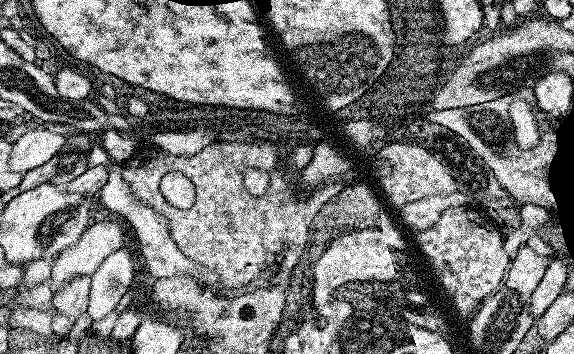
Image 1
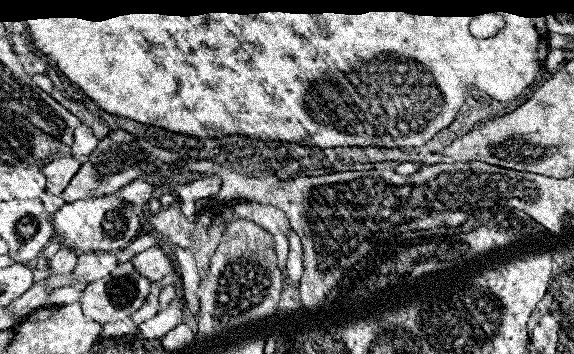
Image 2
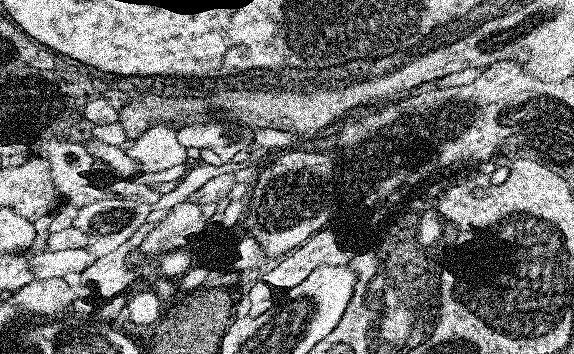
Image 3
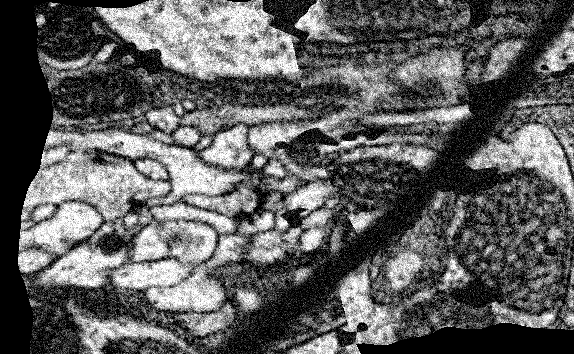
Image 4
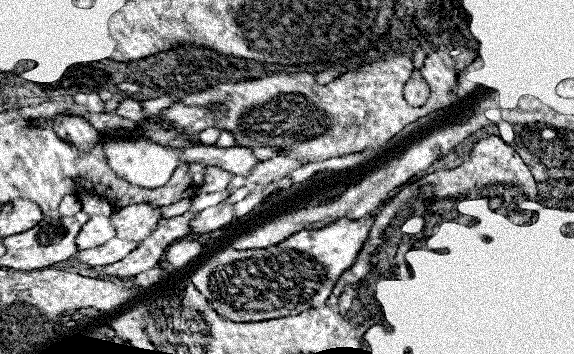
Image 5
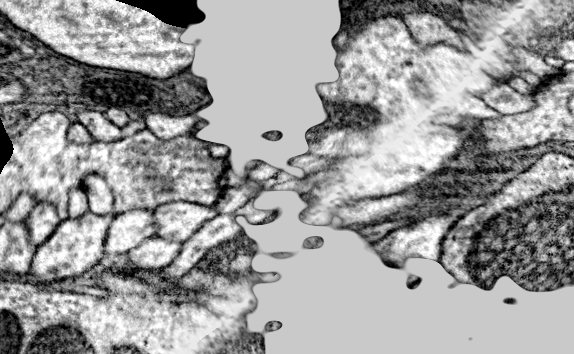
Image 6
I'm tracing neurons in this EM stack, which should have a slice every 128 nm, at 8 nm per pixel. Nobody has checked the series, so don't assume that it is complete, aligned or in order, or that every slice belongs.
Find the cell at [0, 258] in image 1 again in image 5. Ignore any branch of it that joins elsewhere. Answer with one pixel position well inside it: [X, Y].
[77, 130]

